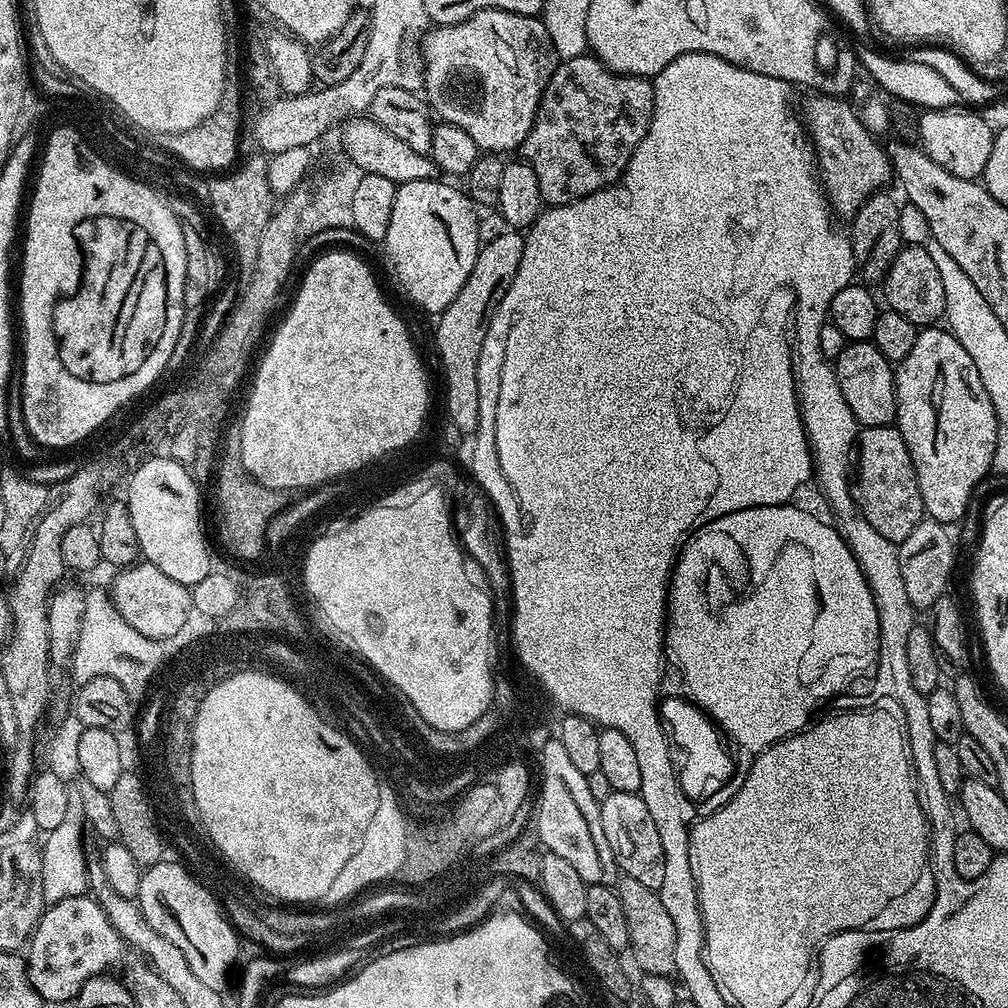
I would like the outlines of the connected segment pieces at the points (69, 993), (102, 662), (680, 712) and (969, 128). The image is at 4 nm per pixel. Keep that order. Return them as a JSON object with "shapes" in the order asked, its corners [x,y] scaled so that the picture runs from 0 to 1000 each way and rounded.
{"shapes":[[[[90,888],[63,891],[49,896],[41,907],[36,921],[26,938],[28,969],[34,982],[49,997],[60,996],[63,992],[74,993],[81,978],[96,967],[95,948],[99,948],[100,961],[115,962],[123,952],[125,938],[109,919],[101,899]]],[[[88,582],[83,593],[81,625],[69,656],[71,671],[75,674],[74,678],[81,680],[89,677],[89,673],[98,671],[113,673],[113,677],[117,677],[117,673],[114,672],[117,669],[121,671],[121,667],[129,663],[127,657],[131,655],[133,647],[141,647],[141,633],[137,625],[133,625],[133,621],[129,621],[129,617],[125,617],[125,613],[117,609],[110,590],[104,584],[102,587],[99,583]]],[[[663,690],[660,694],[658,691],[654,695],[655,717],[663,729],[667,757],[671,759],[671,771],[675,774],[680,792],[689,805],[691,802],[691,807],[701,808],[720,800],[720,796],[728,792],[731,783],[728,777],[731,773],[730,754],[710,715],[695,704],[693,697],[675,690]]],[[[947,106],[918,110],[913,117],[912,142],[915,144],[917,152],[923,157],[927,157],[927,161],[931,161],[931,165],[935,165],[935,169],[942,169],[942,173],[950,173],[950,177],[968,179],[975,176],[978,161],[982,158],[986,127],[968,112],[971,110],[950,110]]]]}

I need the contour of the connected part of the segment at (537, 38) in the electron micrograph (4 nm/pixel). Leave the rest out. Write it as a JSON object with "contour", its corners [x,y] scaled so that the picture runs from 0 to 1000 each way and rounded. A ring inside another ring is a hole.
{"contour":[[[493,8],[474,10],[453,24],[438,24],[421,33],[419,94],[439,122],[462,129],[480,153],[501,153],[519,144],[536,108],[536,98],[550,73],[554,59],[550,42],[536,16],[519,16]]]}

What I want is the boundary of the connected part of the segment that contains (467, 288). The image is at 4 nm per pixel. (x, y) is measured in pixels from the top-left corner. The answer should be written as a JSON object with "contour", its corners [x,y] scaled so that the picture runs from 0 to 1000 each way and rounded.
{"contour":[[[503,228],[494,236],[476,243],[476,250],[470,256],[470,268],[466,268],[466,276],[458,280],[458,288],[442,304],[440,310],[436,311],[433,321],[433,349],[437,352],[437,365],[440,368],[440,405],[444,408],[443,420],[454,423],[459,431],[471,430],[476,418],[476,388],[474,387],[474,359],[478,353],[478,339],[482,339],[484,324],[492,305],[498,300],[502,288],[506,288],[506,280],[514,272],[514,264],[518,260],[521,231],[516,228]]]}

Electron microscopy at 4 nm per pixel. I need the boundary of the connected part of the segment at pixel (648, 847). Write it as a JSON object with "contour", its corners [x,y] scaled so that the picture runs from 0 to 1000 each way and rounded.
{"contour":[[[607,785],[605,792],[595,795],[595,807],[597,824],[601,827],[601,835],[605,835],[612,862],[630,874],[654,883],[657,879],[657,870],[661,868],[661,859],[657,835],[653,831],[653,819],[649,819],[649,812],[645,812],[641,796],[637,796],[635,789],[629,786]]]}

